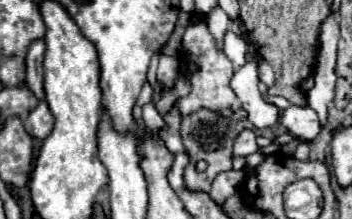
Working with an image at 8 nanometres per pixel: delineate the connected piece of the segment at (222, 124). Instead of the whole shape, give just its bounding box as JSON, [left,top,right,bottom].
[181,110,233,190]

